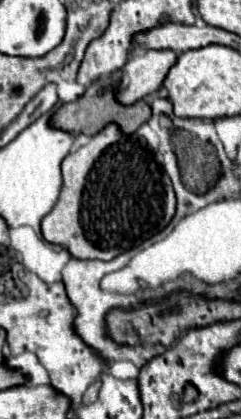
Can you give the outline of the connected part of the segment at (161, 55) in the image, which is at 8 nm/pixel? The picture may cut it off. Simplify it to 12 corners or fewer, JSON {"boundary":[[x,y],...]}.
{"boundary":[[133,49],[114,92],[130,106],[154,94],[172,50]]}

